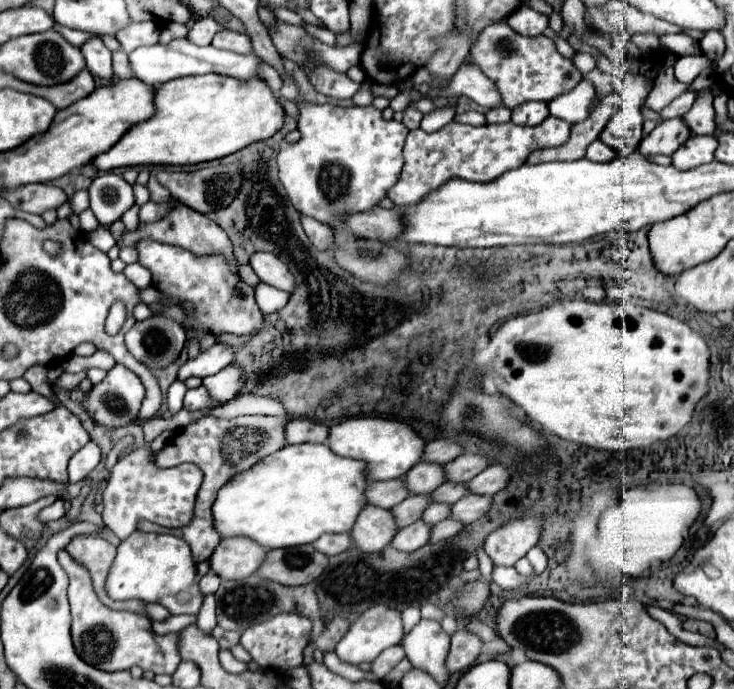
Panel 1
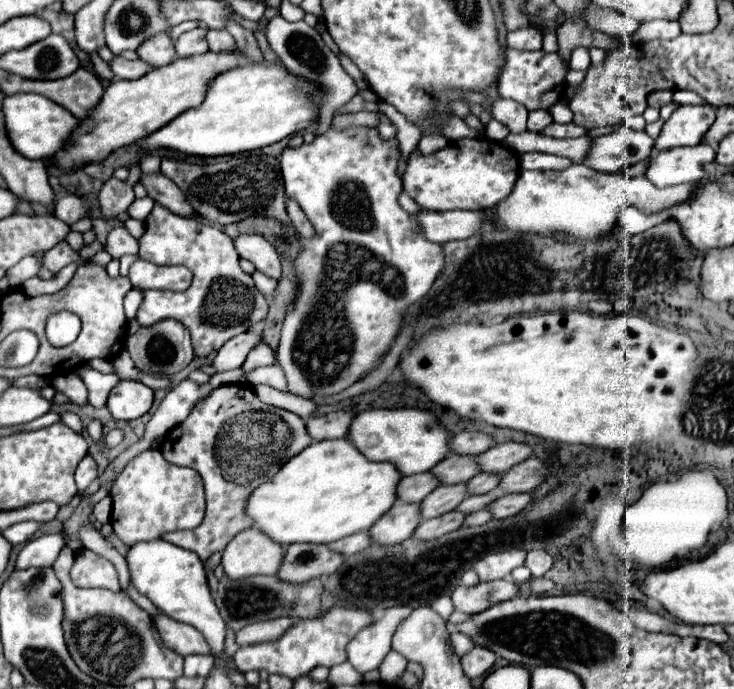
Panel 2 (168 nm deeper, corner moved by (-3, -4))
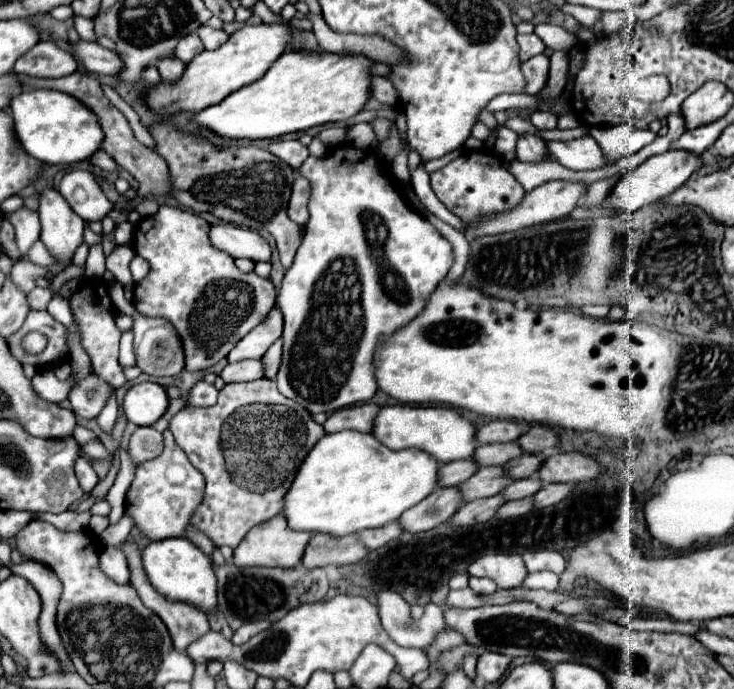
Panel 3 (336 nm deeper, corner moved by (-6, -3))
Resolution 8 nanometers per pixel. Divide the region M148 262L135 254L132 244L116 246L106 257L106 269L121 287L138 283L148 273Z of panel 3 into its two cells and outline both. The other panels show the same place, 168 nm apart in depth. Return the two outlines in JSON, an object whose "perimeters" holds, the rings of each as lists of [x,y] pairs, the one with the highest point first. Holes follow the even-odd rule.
{"perimeters":[[[[132,244],[116,246],[116,248],[106,257],[106,269],[111,272],[114,281],[121,287],[134,284],[130,271],[130,261],[135,256]]],[[[140,255],[133,256],[133,259],[130,261],[130,271],[134,283],[138,283],[140,279],[143,279],[143,276],[148,273],[148,262],[145,259],[141,258]]]]}

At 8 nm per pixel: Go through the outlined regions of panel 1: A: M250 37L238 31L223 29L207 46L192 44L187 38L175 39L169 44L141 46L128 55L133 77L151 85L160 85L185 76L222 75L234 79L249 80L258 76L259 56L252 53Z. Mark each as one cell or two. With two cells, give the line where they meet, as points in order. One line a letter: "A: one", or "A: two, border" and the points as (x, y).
A: two, border (210, 45), (241, 54), (251, 53)

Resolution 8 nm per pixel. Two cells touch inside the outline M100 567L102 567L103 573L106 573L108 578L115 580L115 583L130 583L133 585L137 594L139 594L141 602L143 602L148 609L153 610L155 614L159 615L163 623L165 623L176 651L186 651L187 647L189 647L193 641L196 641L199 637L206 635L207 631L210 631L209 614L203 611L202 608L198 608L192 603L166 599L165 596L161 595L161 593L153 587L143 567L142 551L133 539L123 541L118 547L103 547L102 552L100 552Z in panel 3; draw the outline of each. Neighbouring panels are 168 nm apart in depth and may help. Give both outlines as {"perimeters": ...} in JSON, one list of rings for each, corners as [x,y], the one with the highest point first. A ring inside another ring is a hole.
{"perimeters":[[[[127,539],[120,544],[120,549],[128,561],[128,566],[130,570],[130,584],[133,585],[137,594],[139,594],[139,598],[141,602],[148,609],[154,611],[155,614],[161,617],[163,623],[165,623],[169,634],[171,635],[173,646],[178,652],[183,652],[187,650],[187,647],[202,637],[206,635],[207,631],[210,631],[210,619],[209,614],[202,610],[202,608],[198,608],[196,605],[192,603],[184,603],[179,600],[170,600],[166,599],[165,596],[161,595],[155,587],[153,587],[152,583],[147,578],[147,574],[145,573],[145,569],[143,567],[142,560],[142,551],[137,546],[137,543],[133,541],[133,539]]],[[[105,546],[100,552],[100,567],[108,578],[115,583],[130,583],[130,570],[125,554],[121,552],[120,546]]]]}

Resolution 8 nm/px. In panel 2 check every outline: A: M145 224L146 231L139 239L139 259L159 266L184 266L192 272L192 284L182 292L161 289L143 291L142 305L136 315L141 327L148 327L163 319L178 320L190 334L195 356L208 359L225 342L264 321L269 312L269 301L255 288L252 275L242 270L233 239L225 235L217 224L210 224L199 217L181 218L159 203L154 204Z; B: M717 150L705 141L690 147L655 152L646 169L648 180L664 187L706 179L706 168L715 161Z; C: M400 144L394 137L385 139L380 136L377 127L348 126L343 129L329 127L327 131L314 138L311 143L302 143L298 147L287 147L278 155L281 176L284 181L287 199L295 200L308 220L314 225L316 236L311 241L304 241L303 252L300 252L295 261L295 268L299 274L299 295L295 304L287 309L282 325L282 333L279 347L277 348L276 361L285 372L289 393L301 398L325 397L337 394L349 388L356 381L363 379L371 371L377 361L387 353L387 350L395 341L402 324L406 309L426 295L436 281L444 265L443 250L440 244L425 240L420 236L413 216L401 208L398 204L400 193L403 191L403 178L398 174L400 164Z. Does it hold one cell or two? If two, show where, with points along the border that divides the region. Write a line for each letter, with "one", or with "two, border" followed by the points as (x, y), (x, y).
A: one
B: one
C: one

